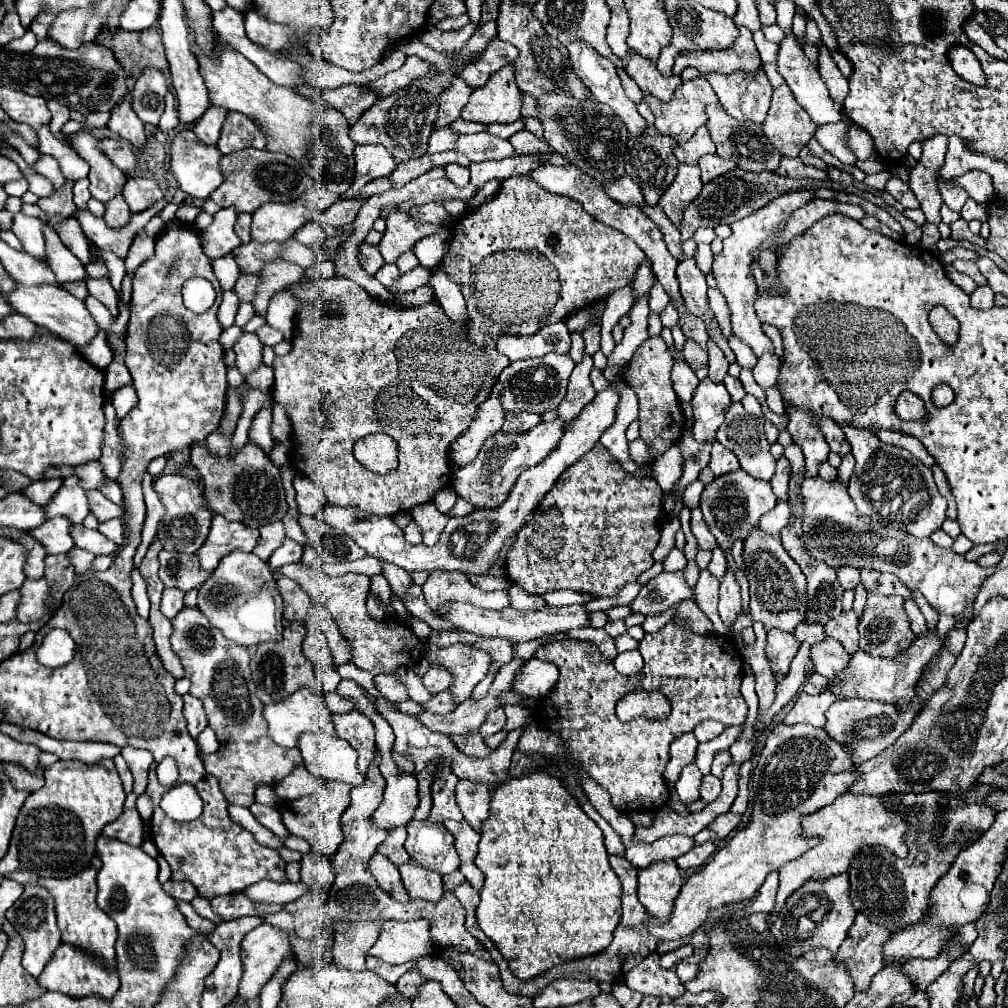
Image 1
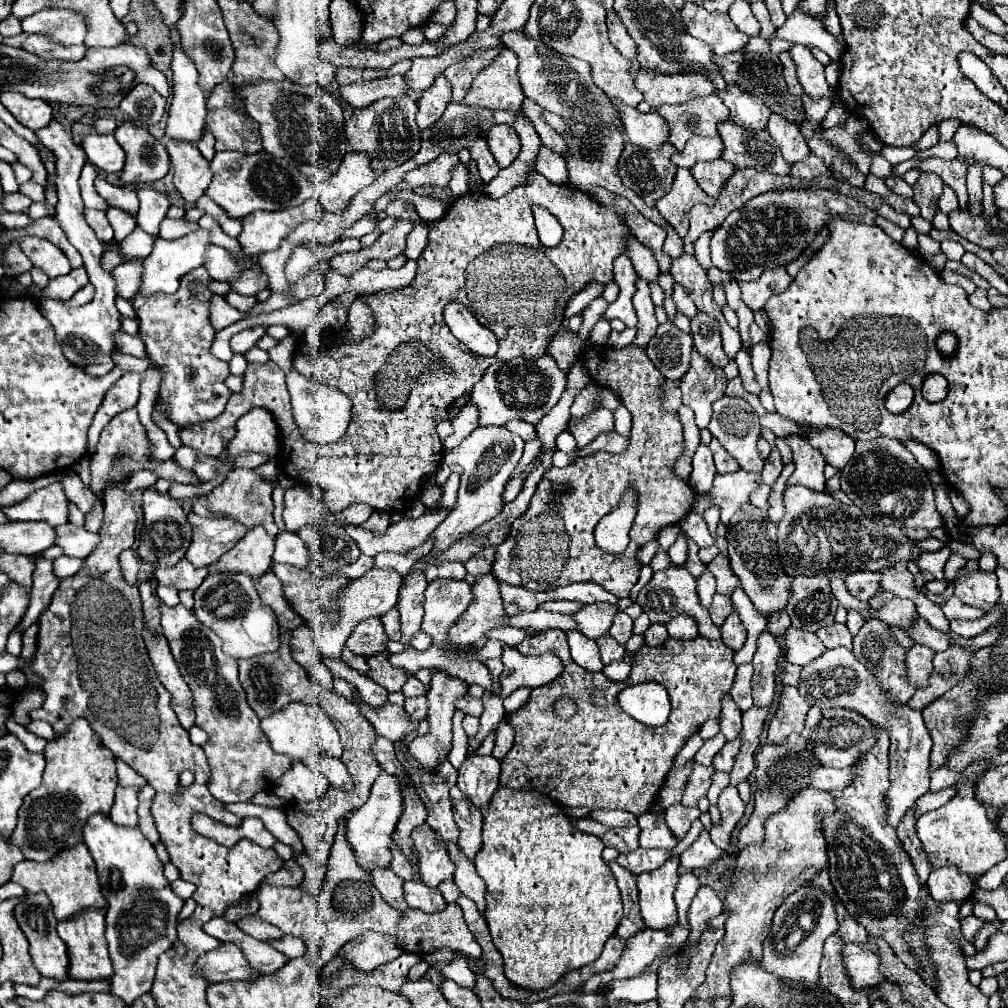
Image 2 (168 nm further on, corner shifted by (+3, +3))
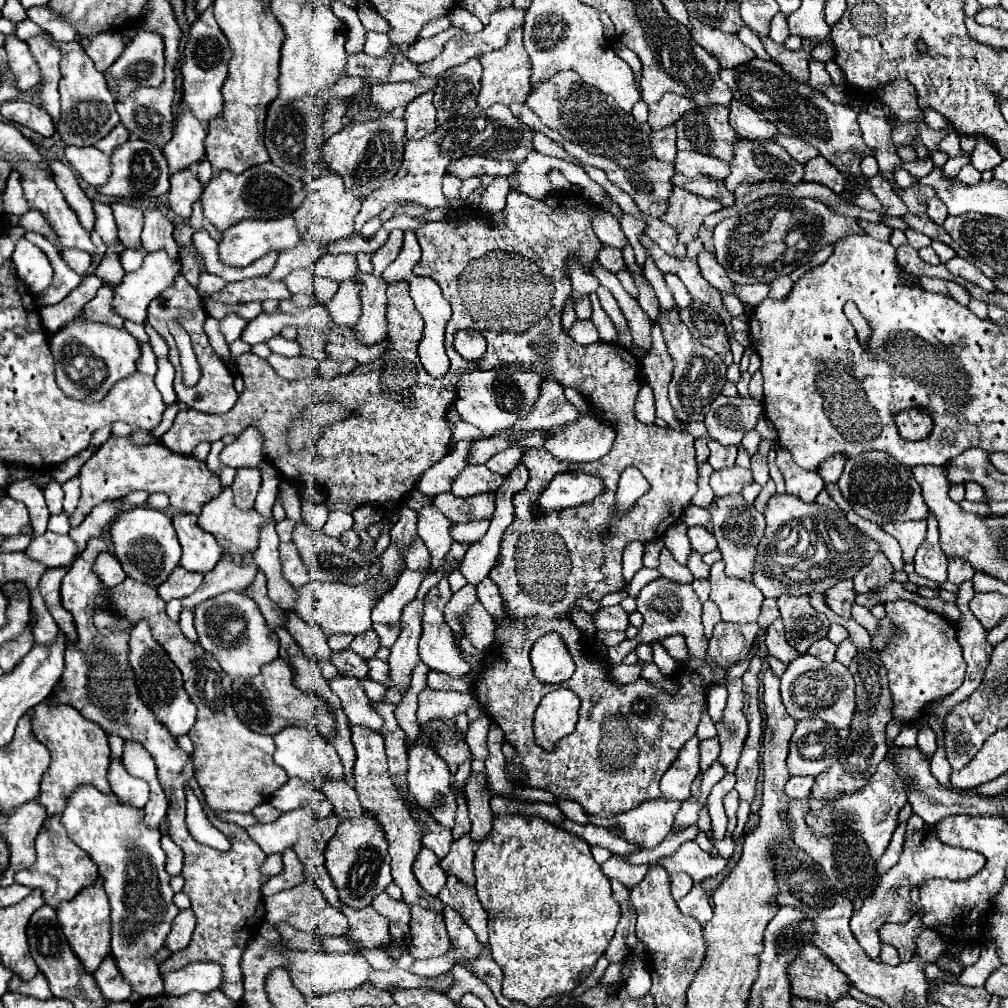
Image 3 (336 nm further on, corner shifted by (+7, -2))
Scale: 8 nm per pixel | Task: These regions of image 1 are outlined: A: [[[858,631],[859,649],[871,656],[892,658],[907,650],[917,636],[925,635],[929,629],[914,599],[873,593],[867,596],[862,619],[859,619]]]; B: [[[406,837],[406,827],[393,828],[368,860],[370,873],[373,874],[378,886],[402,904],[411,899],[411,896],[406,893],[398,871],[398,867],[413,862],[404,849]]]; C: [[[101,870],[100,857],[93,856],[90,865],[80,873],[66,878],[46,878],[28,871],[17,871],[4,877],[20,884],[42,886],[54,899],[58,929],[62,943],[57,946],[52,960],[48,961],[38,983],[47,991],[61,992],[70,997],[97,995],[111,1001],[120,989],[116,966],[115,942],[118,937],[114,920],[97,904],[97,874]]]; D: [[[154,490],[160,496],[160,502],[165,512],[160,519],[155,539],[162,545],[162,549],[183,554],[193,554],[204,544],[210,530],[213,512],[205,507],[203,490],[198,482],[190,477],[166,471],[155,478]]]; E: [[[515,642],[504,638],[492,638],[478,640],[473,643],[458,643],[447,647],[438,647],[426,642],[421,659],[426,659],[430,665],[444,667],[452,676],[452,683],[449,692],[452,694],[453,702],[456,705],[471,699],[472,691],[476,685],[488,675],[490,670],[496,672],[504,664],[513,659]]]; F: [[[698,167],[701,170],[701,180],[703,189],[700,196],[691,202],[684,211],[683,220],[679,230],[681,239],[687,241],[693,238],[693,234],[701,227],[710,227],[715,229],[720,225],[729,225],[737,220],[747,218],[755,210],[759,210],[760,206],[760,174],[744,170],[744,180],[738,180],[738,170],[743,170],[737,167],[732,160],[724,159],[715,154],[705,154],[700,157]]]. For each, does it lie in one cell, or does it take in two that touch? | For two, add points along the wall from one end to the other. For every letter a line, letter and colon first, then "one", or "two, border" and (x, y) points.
A: two, border (905, 599), (902, 603), (903, 611), (907, 616), (911, 631), (916, 636)
B: two, border (376, 852), (385, 855), (397, 867)
C: two, border (62, 943), (68, 942), (77, 945), (85, 951), (94, 953), (110, 968), (116, 969)
D: one
E: two, border (468, 644), (482, 650), (490, 658), (490, 669)
F: two, border (736, 167), (719, 175), (703, 185)

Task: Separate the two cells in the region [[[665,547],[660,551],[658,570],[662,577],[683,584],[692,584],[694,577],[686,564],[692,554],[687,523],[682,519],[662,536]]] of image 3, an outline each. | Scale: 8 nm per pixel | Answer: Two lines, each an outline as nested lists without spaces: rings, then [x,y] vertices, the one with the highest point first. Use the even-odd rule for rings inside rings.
[[[680,519],[679,522],[668,528],[668,532],[662,536],[662,540],[665,544],[664,548],[667,548],[673,554],[675,561],[686,565],[692,554],[687,523]]]
[[[662,548],[660,552],[658,570],[661,572],[662,577],[683,584],[693,583],[693,574],[686,565],[679,564],[679,562],[675,561],[675,557],[667,548]]]

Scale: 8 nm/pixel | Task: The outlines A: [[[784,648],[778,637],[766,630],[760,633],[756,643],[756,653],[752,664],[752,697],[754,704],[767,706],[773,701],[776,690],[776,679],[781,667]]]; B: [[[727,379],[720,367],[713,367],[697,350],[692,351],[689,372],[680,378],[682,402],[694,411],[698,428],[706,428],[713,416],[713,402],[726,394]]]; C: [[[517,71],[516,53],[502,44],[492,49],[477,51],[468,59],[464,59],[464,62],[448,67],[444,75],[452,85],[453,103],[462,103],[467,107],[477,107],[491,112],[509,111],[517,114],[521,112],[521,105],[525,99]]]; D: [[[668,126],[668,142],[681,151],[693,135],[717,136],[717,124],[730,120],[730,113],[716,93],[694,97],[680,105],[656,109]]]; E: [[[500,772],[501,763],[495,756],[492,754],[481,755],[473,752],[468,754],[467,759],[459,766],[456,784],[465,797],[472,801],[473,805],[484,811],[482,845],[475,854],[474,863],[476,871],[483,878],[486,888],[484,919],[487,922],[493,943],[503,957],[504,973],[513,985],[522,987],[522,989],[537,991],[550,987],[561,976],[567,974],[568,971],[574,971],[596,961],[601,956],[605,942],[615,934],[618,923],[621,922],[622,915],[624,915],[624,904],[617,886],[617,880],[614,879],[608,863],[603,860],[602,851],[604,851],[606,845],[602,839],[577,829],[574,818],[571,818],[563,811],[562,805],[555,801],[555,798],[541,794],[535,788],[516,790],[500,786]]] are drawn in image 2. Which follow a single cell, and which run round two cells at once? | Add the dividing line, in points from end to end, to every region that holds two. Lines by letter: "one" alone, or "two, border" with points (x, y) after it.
A: one
B: one
C: two, border (504, 47), (470, 83), (468, 91), (461, 99), (461, 102)
D: one
E: two, border (500, 786), (491, 795), (484, 811)

